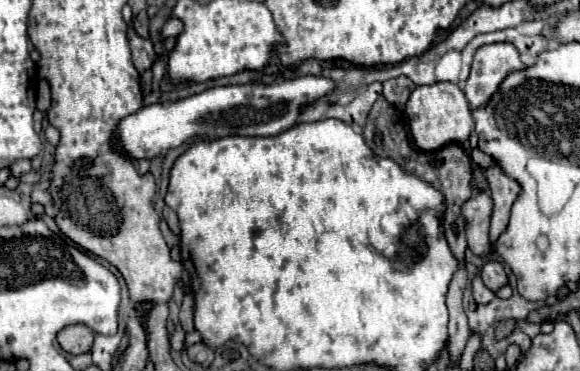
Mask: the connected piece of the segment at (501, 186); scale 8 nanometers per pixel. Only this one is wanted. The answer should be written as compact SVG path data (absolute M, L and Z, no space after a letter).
M490 166L486 170L488 186L490 186L490 196L494 200L494 212L492 212L492 226L490 226L490 240L492 244L498 240L498 236L506 230L508 218L510 218L510 208L520 194L520 184L506 176L498 166Z

